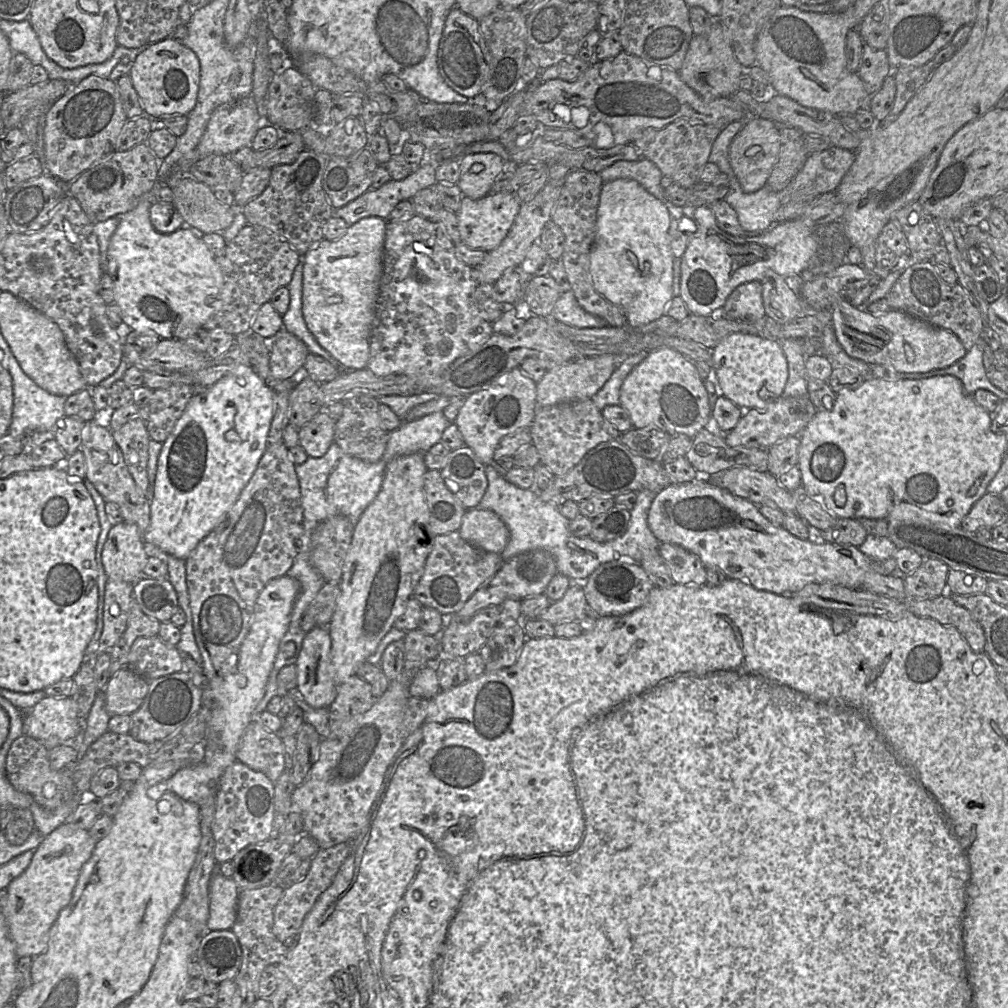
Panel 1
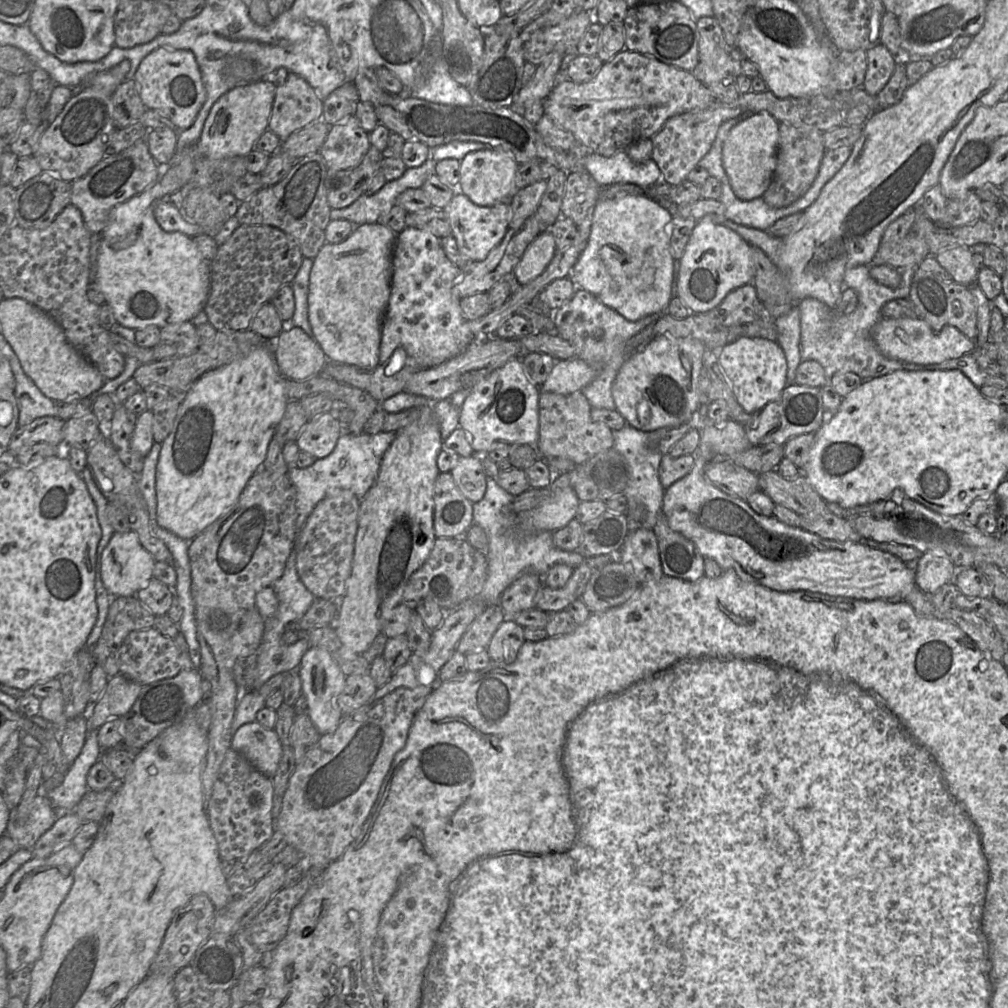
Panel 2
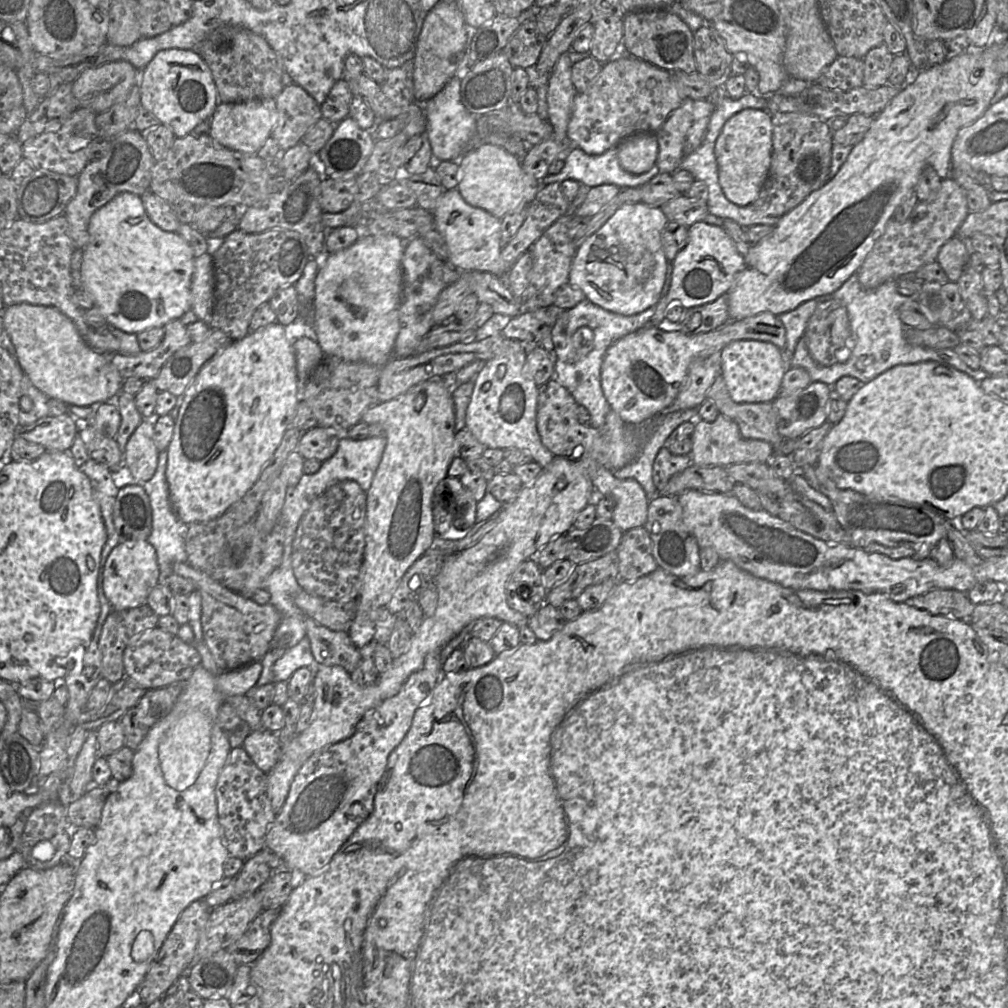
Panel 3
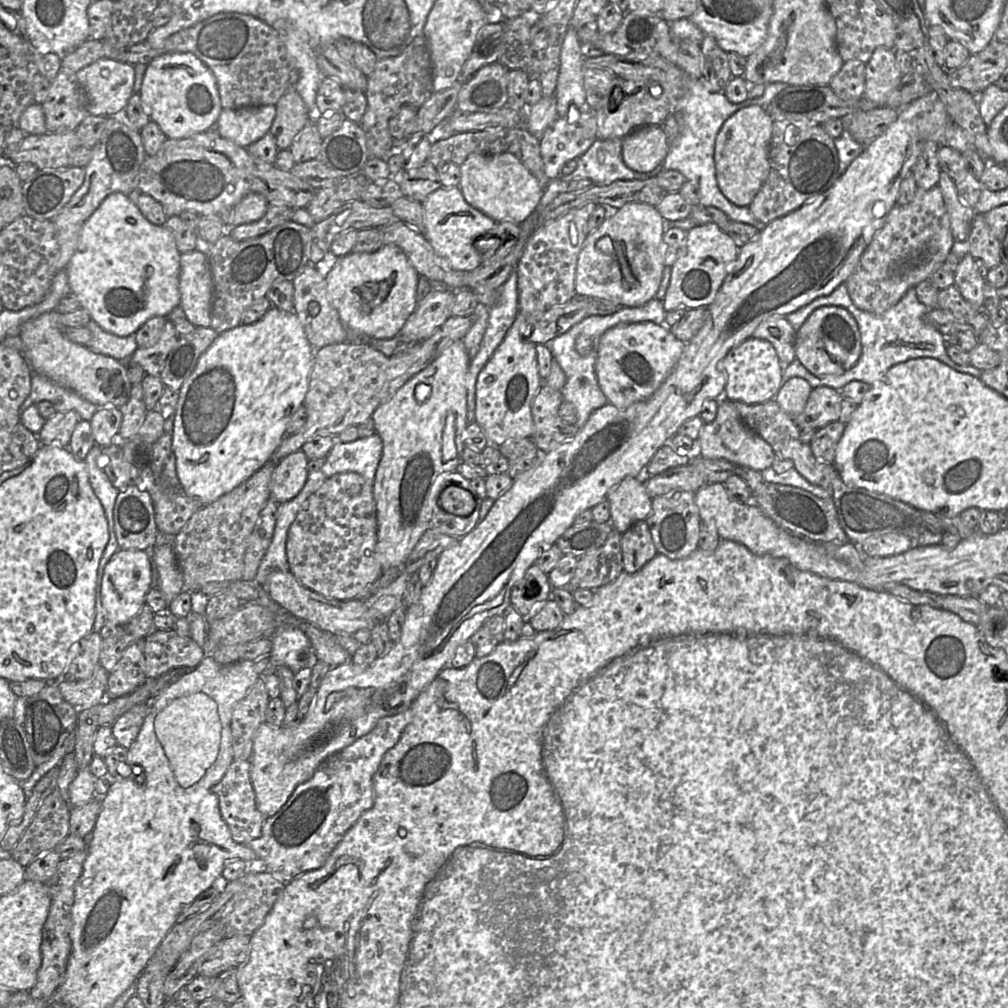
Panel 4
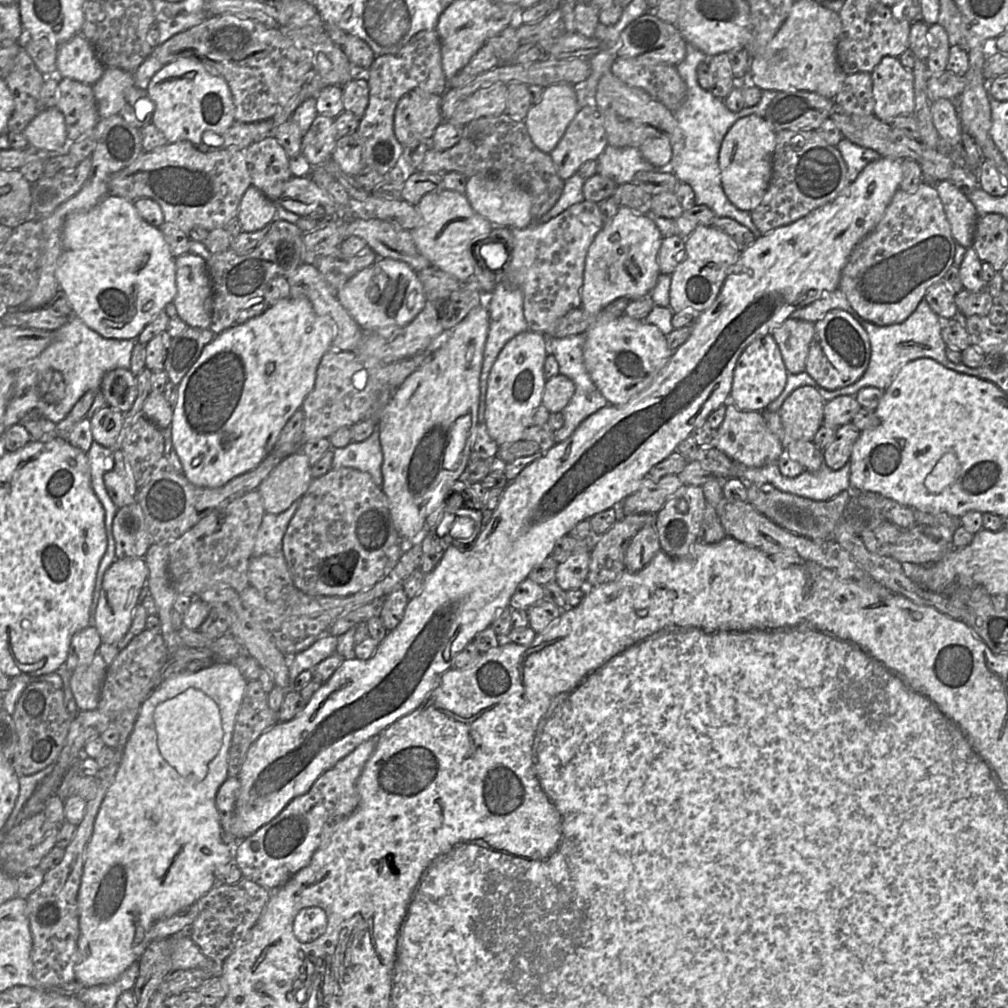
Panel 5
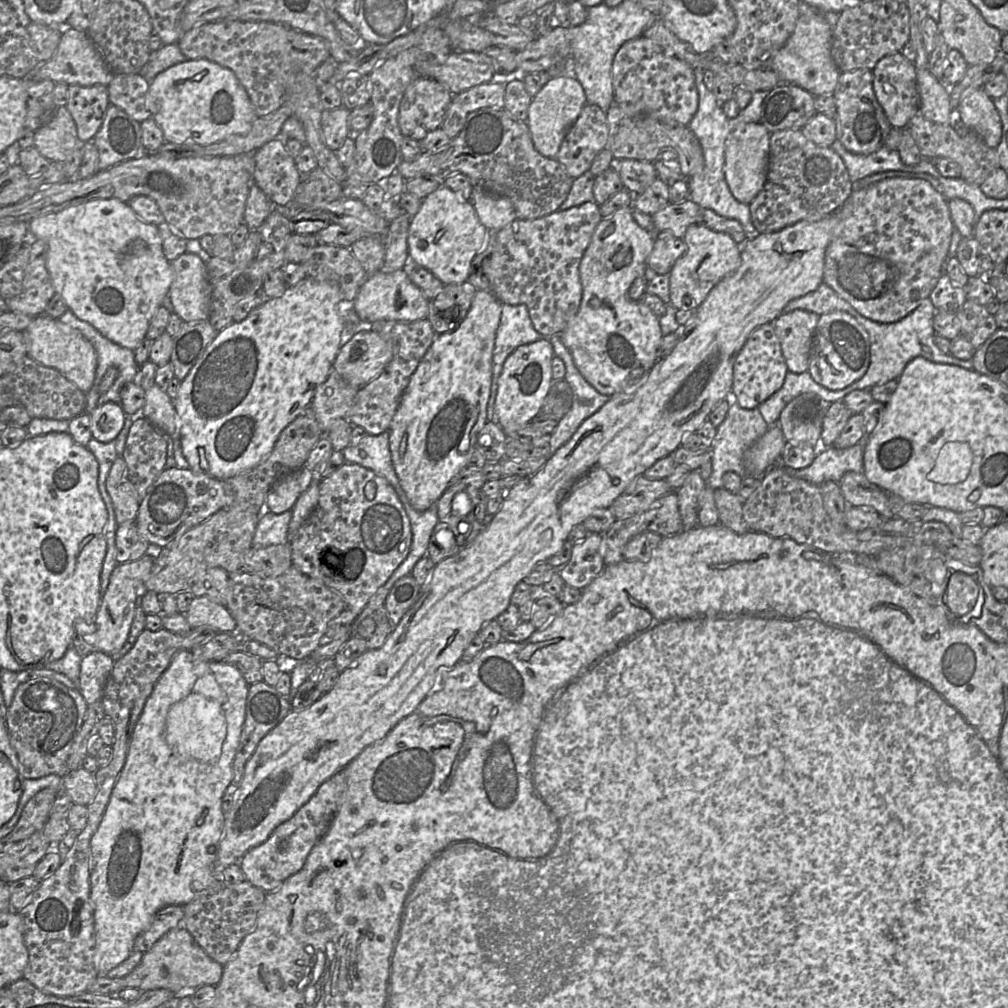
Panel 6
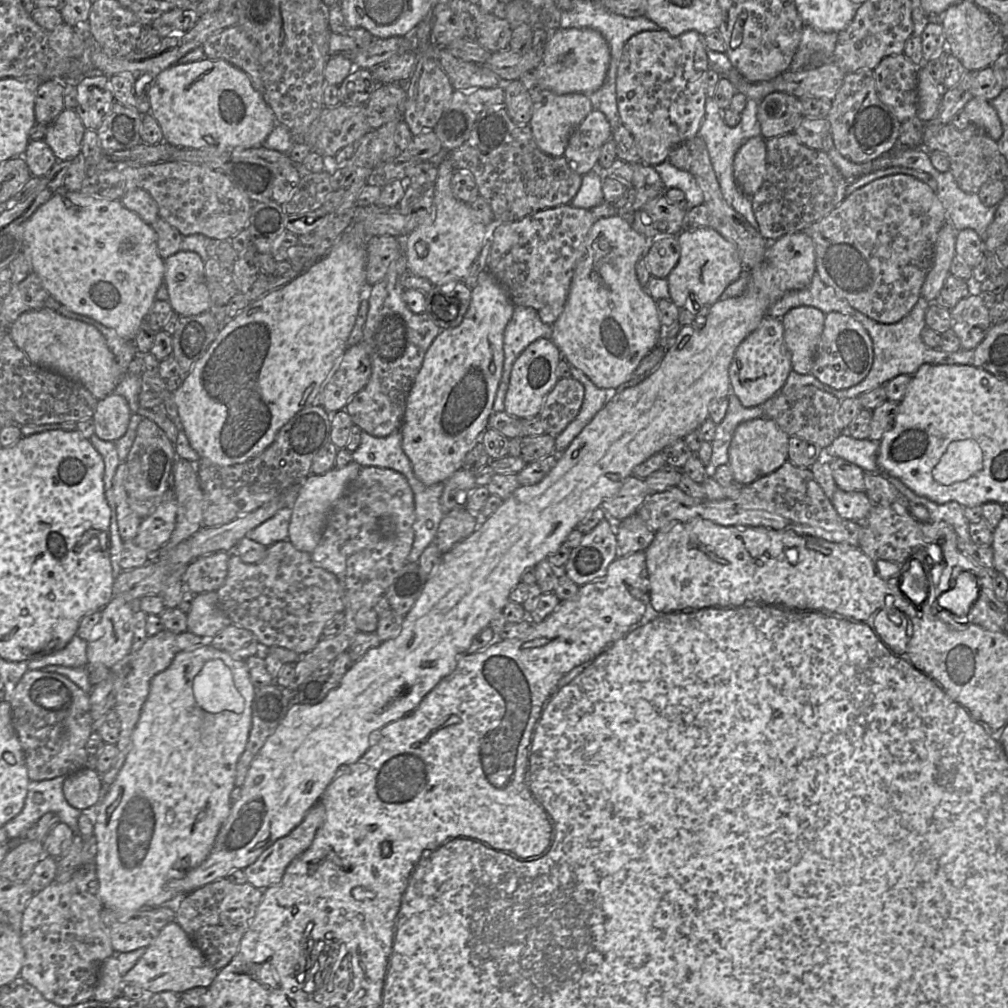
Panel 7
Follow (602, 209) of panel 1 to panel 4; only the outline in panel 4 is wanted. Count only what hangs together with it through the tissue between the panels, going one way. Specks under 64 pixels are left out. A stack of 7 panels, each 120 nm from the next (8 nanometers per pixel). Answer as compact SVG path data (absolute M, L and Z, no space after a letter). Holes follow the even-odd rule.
M640 202L628 203L609 213L600 227L585 238L576 266L576 294L609 300L629 308L653 299L666 267L665 222L656 206Z

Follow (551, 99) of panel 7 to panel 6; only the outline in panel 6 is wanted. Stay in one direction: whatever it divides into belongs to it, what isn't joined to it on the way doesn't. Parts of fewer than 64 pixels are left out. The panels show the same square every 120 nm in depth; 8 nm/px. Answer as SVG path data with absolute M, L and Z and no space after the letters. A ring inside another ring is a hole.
M573 75L551 78L532 98L528 110L527 125L534 148L544 157L555 158L568 130L587 104L582 85Z

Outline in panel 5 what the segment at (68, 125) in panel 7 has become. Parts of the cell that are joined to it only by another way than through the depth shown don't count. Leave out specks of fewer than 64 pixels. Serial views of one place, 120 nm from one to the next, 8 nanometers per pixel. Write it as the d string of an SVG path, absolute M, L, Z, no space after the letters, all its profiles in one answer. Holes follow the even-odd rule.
M46 107L22 131L29 145L57 152L67 143L63 113L57 107Z

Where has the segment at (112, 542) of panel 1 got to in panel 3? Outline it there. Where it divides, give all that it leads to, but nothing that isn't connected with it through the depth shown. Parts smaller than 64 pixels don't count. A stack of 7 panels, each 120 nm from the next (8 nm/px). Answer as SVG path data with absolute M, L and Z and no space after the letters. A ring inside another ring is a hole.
M129 540L119 542L107 557L103 573L103 590L112 610L126 610L145 604L158 579L159 566L154 547L147 540Z

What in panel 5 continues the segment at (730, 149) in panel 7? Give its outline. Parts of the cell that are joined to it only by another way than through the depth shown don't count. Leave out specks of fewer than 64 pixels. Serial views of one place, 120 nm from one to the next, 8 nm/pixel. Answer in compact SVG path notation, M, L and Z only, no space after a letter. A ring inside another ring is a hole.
M687 43L686 57L676 66L678 74L686 84L687 93L684 102L674 113L678 126L682 130L682 139L672 145L670 162L674 166L673 174L680 182L685 182L692 187L695 203L708 206L716 216L730 217L738 221L757 237L761 234L751 218L750 211L737 208L724 192L719 168L719 152L725 135L735 122L752 114L764 117L769 103L777 92L763 90L757 104L745 107L739 112L732 112L724 105L724 100L715 97L709 90L701 88L698 83L697 67L700 63L707 62L708 58L699 49Z

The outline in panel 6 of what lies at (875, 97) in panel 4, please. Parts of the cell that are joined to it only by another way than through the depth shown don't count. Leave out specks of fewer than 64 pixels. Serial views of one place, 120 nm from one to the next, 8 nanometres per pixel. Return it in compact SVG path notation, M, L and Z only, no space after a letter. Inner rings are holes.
M894 52L880 59L873 73L873 90L877 101L892 127L905 128L912 117L919 113L919 93L916 68L901 52Z

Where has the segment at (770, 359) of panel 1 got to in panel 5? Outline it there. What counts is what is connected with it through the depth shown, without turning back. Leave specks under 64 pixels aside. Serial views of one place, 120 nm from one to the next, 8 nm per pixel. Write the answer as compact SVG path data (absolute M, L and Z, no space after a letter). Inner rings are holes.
M768 333L756 338L742 352L737 360L730 397L735 406L745 411L763 411L783 391L788 371L784 365L781 352L773 335Z

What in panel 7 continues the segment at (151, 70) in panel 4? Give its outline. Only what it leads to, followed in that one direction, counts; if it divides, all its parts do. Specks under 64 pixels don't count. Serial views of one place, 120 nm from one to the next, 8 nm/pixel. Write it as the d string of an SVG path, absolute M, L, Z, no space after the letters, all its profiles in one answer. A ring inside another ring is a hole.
M203 59L172 65L156 77L148 95L149 113L161 127L163 142L178 149L229 151L260 147L276 124L280 124L263 95L252 87L248 75L225 60Z

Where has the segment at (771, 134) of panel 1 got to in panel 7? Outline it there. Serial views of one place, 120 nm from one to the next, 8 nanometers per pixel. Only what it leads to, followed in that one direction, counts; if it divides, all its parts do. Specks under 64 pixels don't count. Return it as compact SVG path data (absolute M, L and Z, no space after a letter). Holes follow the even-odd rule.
M762 136L748 139L737 151L733 174L741 192L752 198L762 186L766 175L766 140Z

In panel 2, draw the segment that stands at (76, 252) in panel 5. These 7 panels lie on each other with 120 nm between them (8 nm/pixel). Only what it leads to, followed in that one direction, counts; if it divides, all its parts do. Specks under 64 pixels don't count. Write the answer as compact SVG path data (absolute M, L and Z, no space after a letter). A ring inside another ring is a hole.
M159 165L158 179L142 192L116 205L109 213L108 223L101 232L97 256L96 283L122 326L139 330L150 325L162 329L167 325L190 321L204 311L210 292L211 263L199 251L193 238L180 231L163 230L154 217L156 204L164 196L183 187L177 166Z

